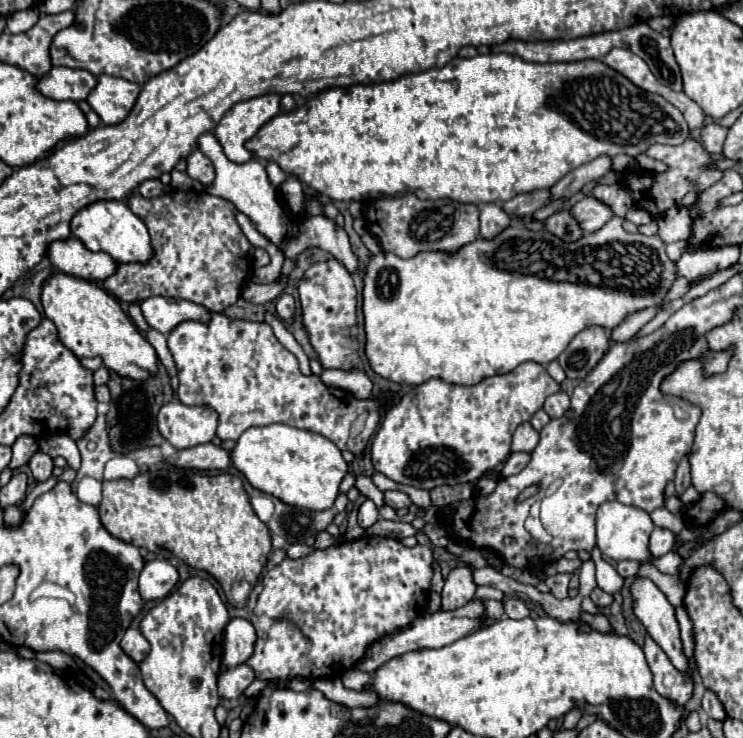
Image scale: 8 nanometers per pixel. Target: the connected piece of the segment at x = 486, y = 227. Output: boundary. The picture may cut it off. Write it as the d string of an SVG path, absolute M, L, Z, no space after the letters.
M484 204L480 210L480 238L492 240L510 226L510 216L500 204Z

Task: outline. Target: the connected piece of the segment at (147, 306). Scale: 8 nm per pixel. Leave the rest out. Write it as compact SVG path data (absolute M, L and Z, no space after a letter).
M154 296L154 298L146 298L140 308L142 308L142 314L144 314L148 326L162 334L170 334L178 324L182 324L186 320L210 322L208 308L194 304L194 302L186 302L186 300Z

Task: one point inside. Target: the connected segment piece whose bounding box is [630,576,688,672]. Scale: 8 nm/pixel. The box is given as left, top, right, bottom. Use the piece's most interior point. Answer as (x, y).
(652, 609)

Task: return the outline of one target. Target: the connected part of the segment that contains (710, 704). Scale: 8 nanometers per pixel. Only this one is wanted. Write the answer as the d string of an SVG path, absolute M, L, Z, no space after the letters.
M706 690L704 698L702 698L702 708L704 708L704 712L706 712L710 718L714 718L714 720L724 720L724 718L726 718L724 706L720 704L718 696L716 696L714 692L710 692L710 690Z

